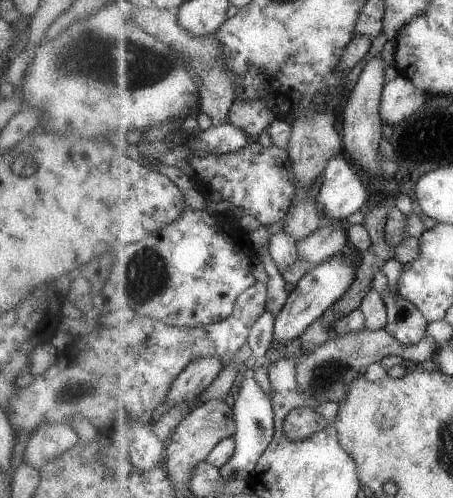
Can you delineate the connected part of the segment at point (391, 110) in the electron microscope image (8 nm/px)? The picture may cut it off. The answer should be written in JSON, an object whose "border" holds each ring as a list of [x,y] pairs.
{"border":[[[395,74],[395,79],[385,85],[382,94],[381,118],[391,127],[402,124],[425,104],[428,96],[407,77]]]}

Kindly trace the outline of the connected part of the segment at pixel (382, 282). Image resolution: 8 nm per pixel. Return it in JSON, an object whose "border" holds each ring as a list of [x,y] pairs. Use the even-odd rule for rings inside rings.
{"border":[[[382,270],[375,274],[373,290],[383,298],[387,310],[388,323],[384,328],[404,345],[419,344],[427,334],[428,318],[417,308],[414,302],[403,298],[399,293],[387,293],[387,279]]]}

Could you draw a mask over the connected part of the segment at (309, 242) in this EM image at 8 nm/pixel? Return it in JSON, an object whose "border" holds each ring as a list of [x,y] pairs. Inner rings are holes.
{"border":[[[346,220],[322,224],[311,236],[297,242],[300,256],[306,258],[313,268],[333,255],[341,255],[350,246],[348,225]]]}

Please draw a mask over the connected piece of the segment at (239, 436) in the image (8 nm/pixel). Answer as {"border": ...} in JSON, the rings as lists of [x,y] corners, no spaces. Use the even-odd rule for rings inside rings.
{"border":[[[252,369],[242,370],[244,381],[242,382],[236,403],[233,406],[234,417],[236,418],[236,433],[233,436],[236,442],[236,453],[233,458],[222,466],[222,475],[229,480],[244,479],[246,482],[252,480],[259,459],[269,448],[275,434],[275,417],[272,398],[267,396],[259,380],[255,378]]]}

